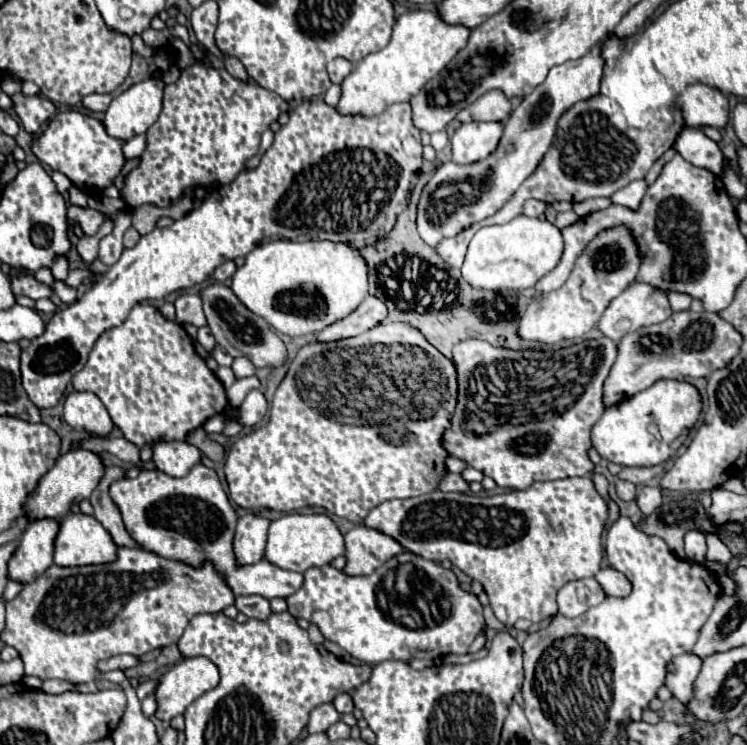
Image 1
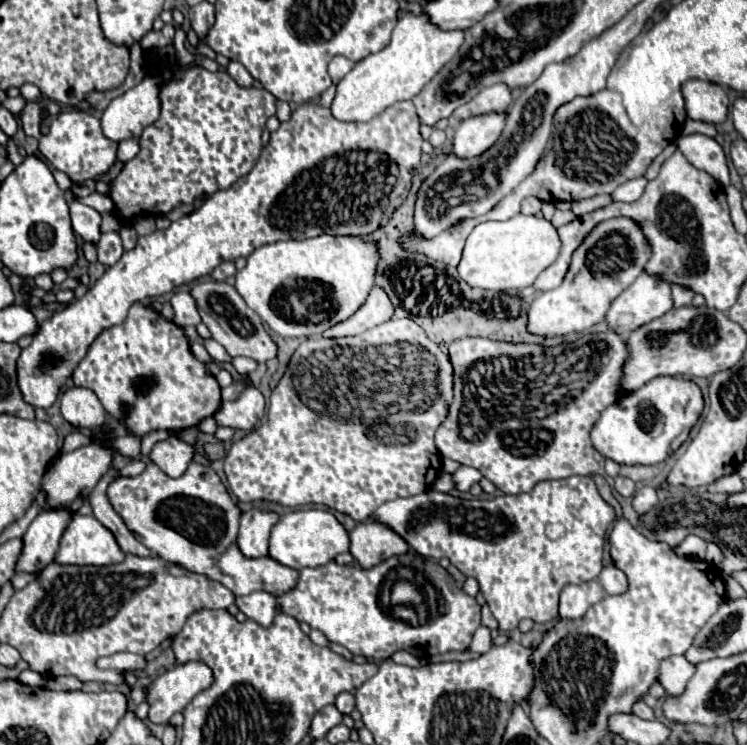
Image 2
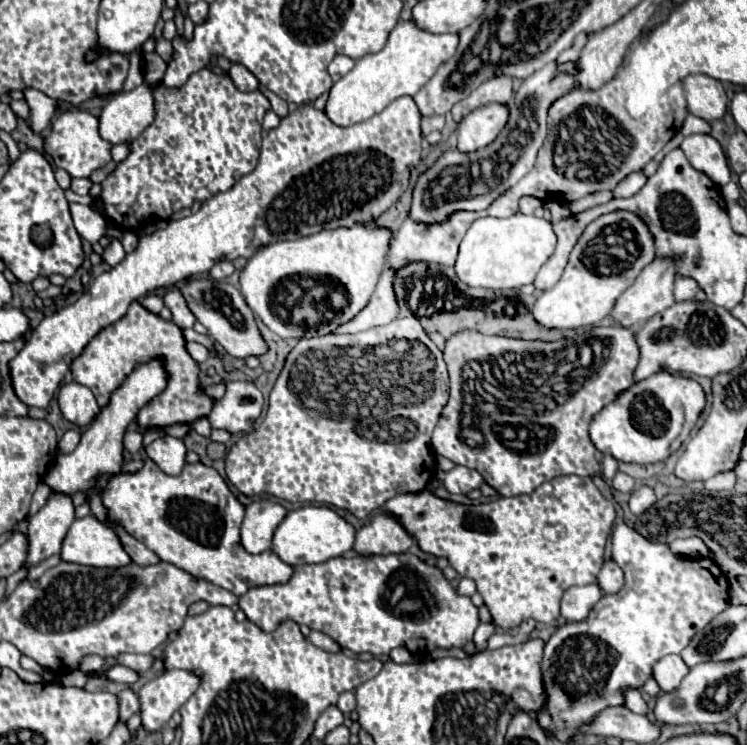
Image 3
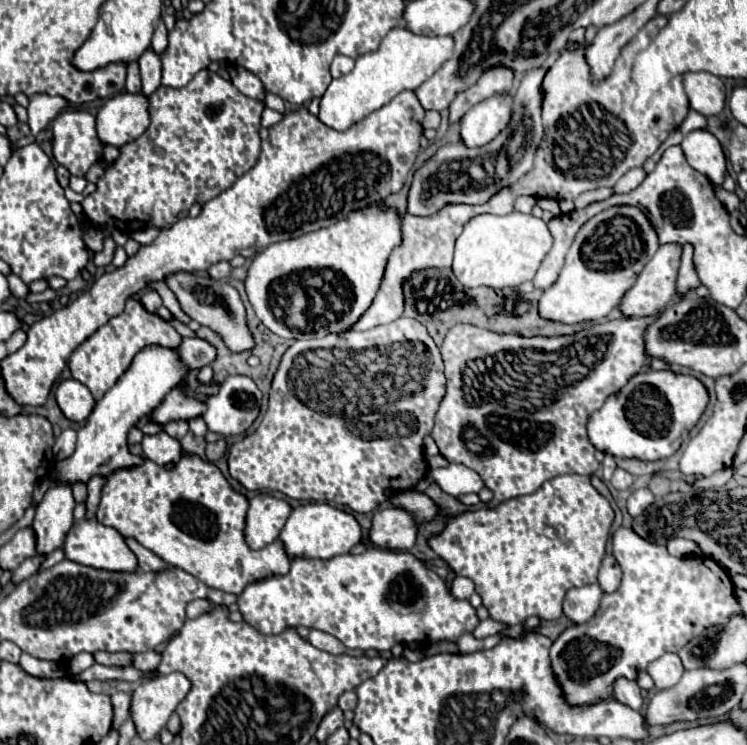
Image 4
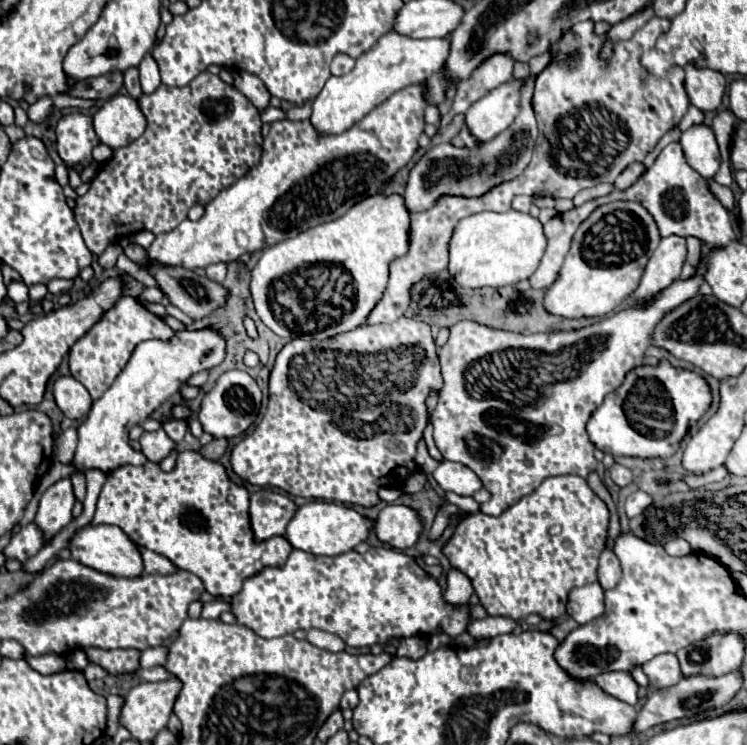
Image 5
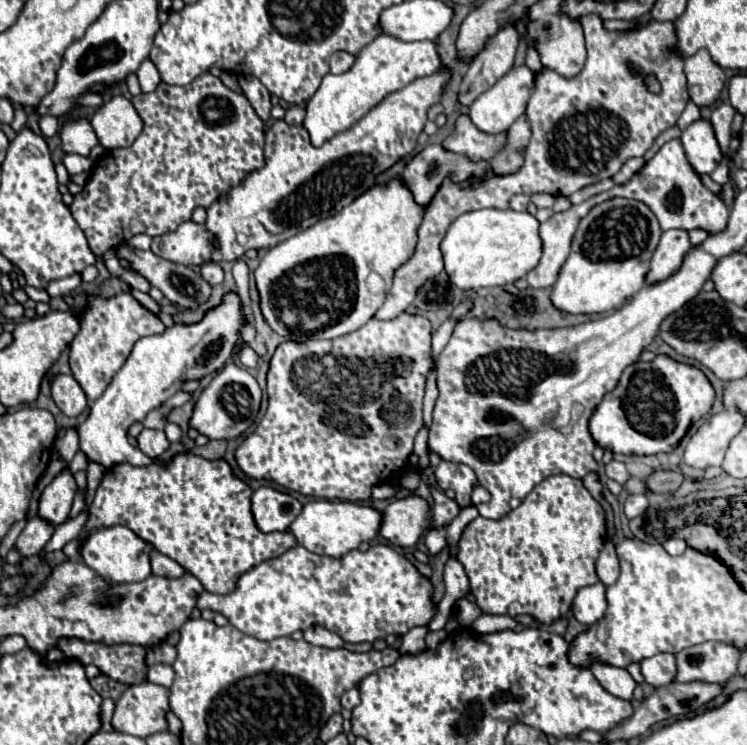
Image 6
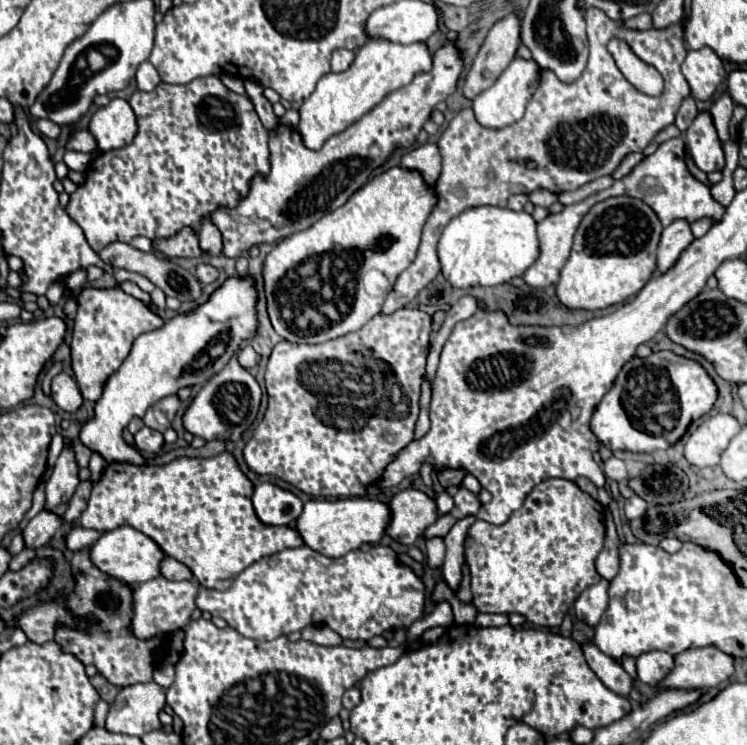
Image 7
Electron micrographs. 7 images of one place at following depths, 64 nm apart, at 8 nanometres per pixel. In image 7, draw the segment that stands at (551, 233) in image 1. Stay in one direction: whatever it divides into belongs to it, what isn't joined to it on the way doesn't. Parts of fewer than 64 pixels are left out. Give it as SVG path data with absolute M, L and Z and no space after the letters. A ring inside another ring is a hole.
M478 206L468 208L460 216L452 218L444 228L438 242L438 260L442 276L454 288L472 286L498 286L522 276L538 258L536 222L530 214L514 212L510 208Z

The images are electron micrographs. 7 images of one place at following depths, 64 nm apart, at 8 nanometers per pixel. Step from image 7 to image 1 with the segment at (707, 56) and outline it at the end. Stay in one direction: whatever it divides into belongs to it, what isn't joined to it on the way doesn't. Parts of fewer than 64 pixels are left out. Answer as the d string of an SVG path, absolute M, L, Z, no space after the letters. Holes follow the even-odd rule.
M690 84L682 92L682 112L686 126L722 128L728 122L728 98L712 86Z

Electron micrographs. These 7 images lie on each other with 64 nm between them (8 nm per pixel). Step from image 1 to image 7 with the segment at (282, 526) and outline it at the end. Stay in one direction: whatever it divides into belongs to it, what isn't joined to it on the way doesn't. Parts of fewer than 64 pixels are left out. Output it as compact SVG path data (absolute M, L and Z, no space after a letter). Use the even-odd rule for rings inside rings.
M340 498L340 500L308 500L304 512L298 518L298 532L304 538L304 544L312 550L338 558L350 550L360 548L362 544L376 544L386 534L390 524L390 506L376 498Z

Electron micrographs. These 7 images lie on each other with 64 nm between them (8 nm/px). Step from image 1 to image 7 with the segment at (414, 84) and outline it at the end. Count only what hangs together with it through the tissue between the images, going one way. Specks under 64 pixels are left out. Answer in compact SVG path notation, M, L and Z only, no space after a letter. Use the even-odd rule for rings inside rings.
M368 40L368 44L356 50L356 58L348 70L322 76L310 98L302 102L298 110L300 122L296 130L300 132L304 146L310 150L320 150L330 136L344 132L352 122L360 120L366 112L370 112L386 94L410 84L410 80L418 72L428 72L430 68L432 56L424 42L404 46L386 40Z

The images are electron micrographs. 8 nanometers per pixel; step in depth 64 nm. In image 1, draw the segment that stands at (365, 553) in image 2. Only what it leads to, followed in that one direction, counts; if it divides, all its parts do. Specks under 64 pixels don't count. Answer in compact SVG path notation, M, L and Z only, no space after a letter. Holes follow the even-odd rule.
M364 524L354 526L346 534L346 574L352 576L368 576L380 564L404 552L402 544L396 544L392 536L384 536L384 532L376 532Z

